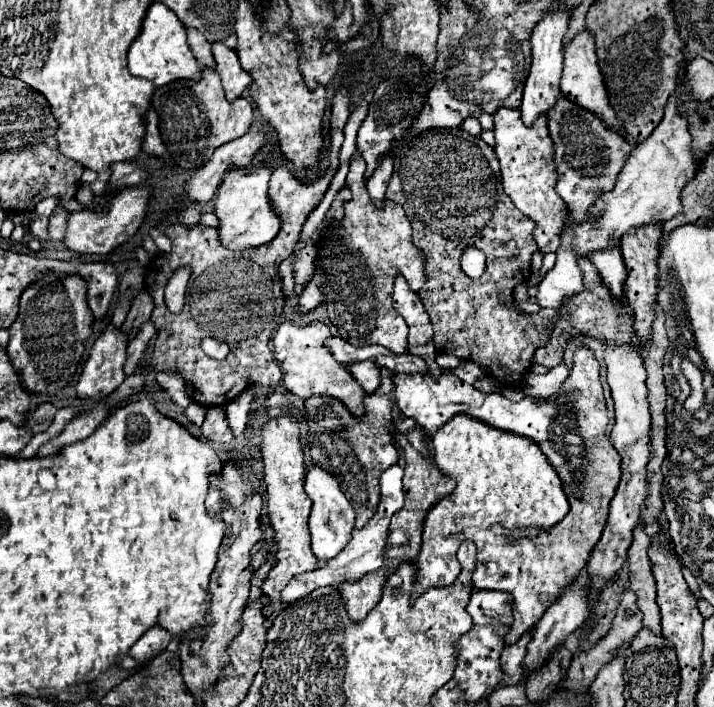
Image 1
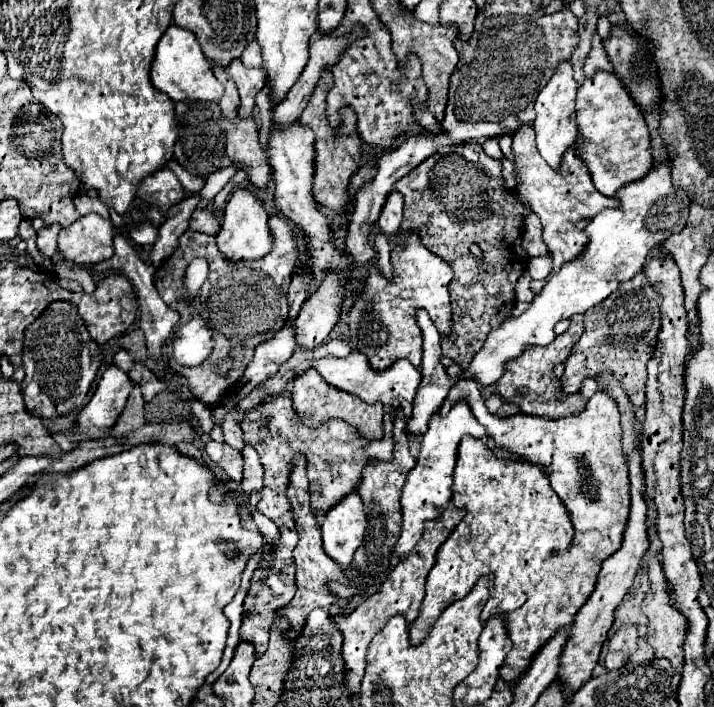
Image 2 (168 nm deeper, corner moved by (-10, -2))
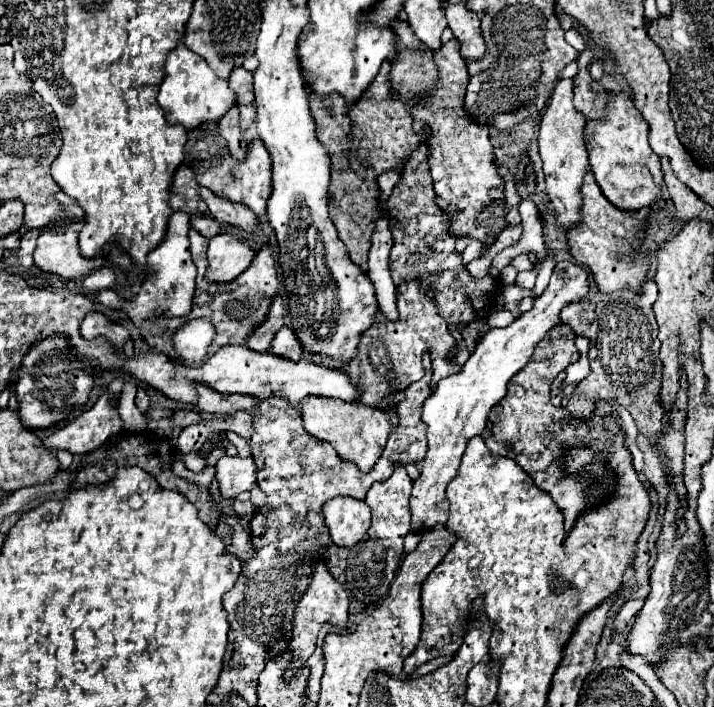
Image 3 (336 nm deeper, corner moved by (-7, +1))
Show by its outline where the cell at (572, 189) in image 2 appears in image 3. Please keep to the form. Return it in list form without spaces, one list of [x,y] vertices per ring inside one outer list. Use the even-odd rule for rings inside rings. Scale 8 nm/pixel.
[[[591,171],[585,175],[583,197],[585,201],[581,209],[581,223],[571,229],[567,237],[571,255],[579,265],[591,271],[601,293],[613,293],[619,289],[631,289],[635,293],[641,293],[641,285],[647,281],[651,263],[647,259],[647,233],[641,233],[641,237],[637,237],[637,233],[639,225],[645,225],[645,221],[649,221],[649,209],[621,213],[621,209],[617,209],[605,199]]]

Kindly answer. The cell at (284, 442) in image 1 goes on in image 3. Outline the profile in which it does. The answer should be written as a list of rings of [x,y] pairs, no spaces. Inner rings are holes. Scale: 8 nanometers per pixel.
[[[319,561],[315,565],[315,573],[313,573],[313,579],[311,579],[311,585],[309,585],[307,593],[297,603],[293,641],[291,641],[293,655],[299,661],[307,661],[313,655],[315,645],[317,645],[317,635],[319,635],[323,623],[329,623],[329,625],[345,629],[347,627],[347,607],[349,607],[349,597],[347,597],[345,589],[337,583],[335,577],[331,577],[331,573],[327,571],[327,565],[323,561]]]

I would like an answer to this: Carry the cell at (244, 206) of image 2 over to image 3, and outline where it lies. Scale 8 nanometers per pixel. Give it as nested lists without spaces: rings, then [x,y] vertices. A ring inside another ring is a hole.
[[[233,233],[215,235],[213,239],[209,239],[209,267],[205,271],[205,279],[209,283],[231,283],[249,267],[253,257],[253,249]]]

